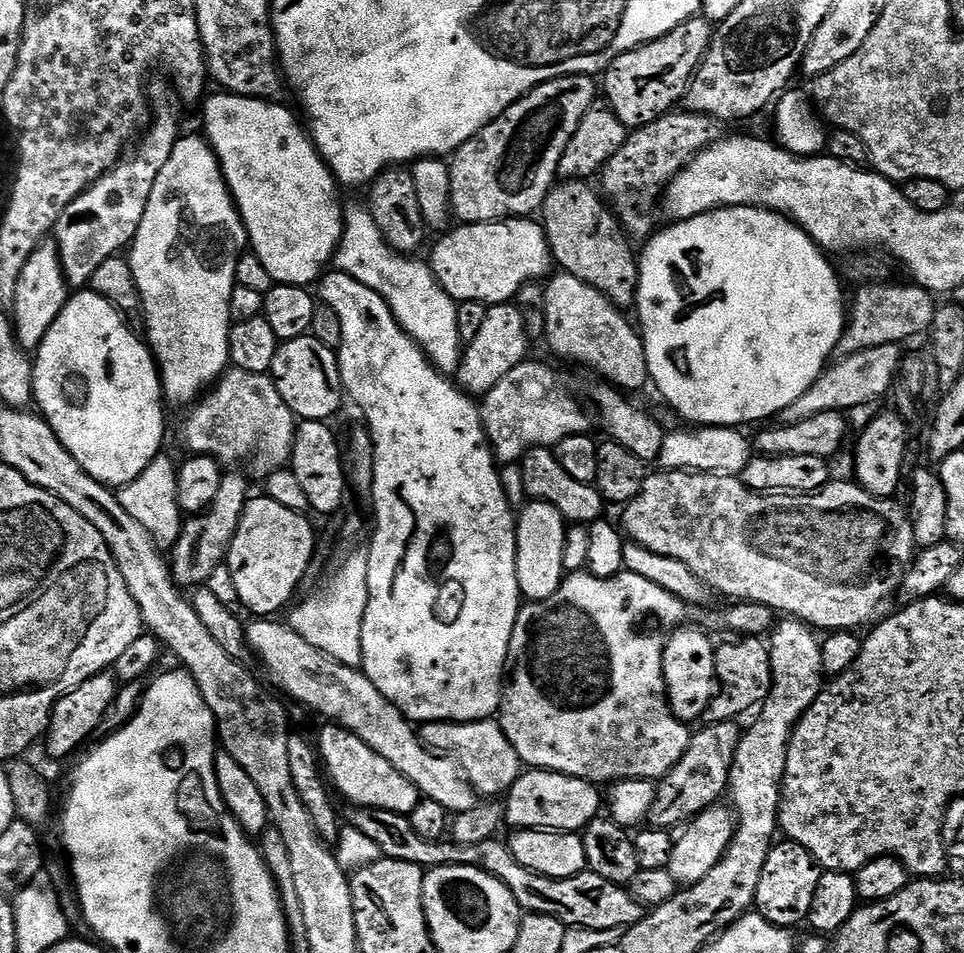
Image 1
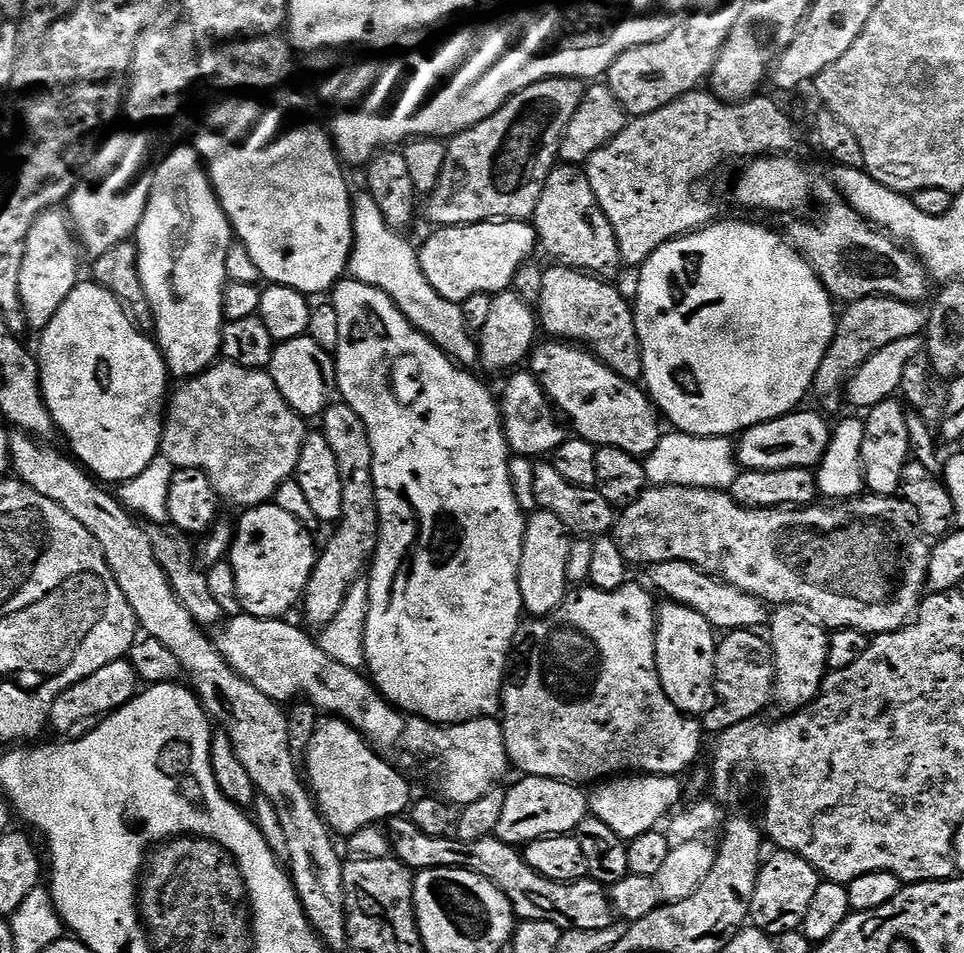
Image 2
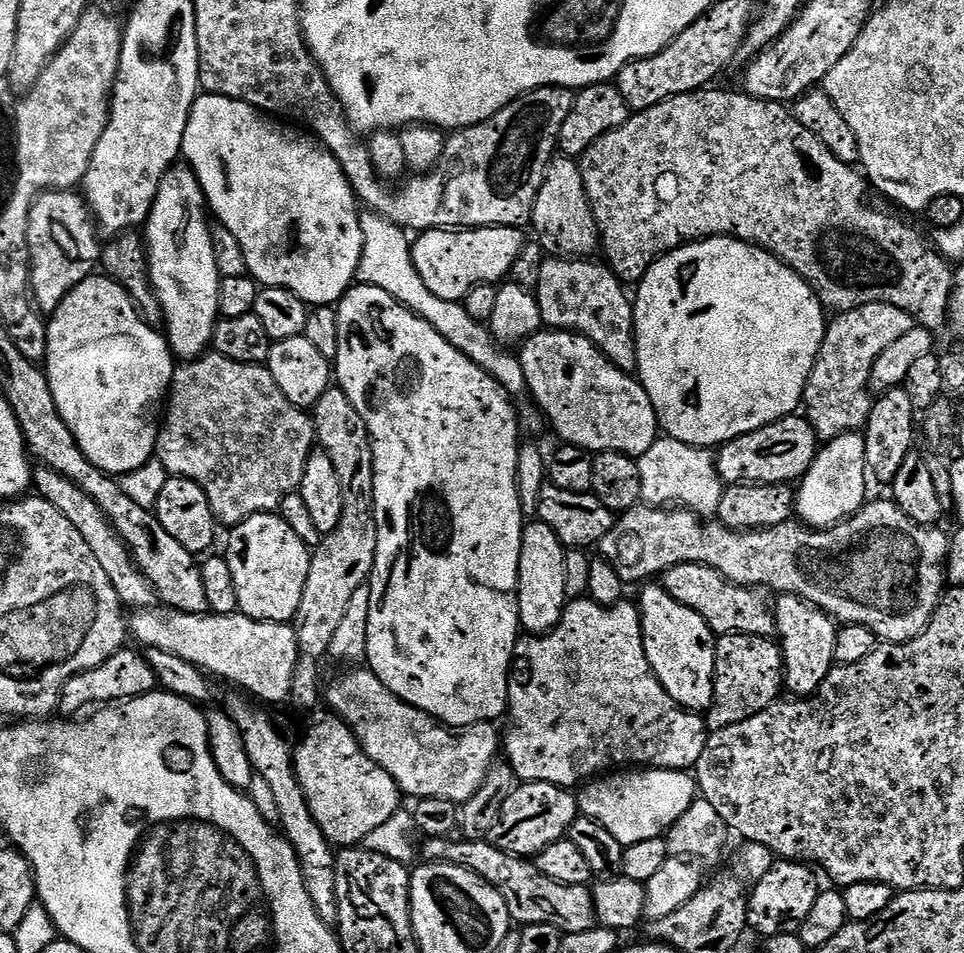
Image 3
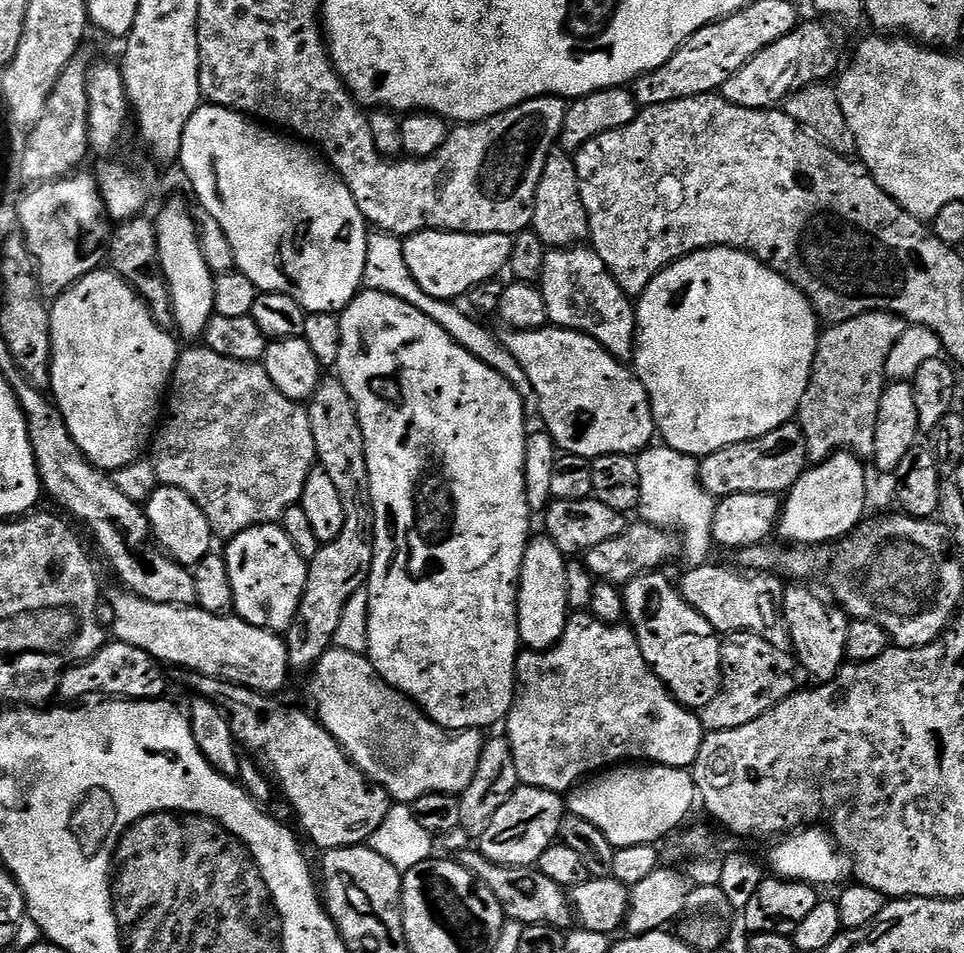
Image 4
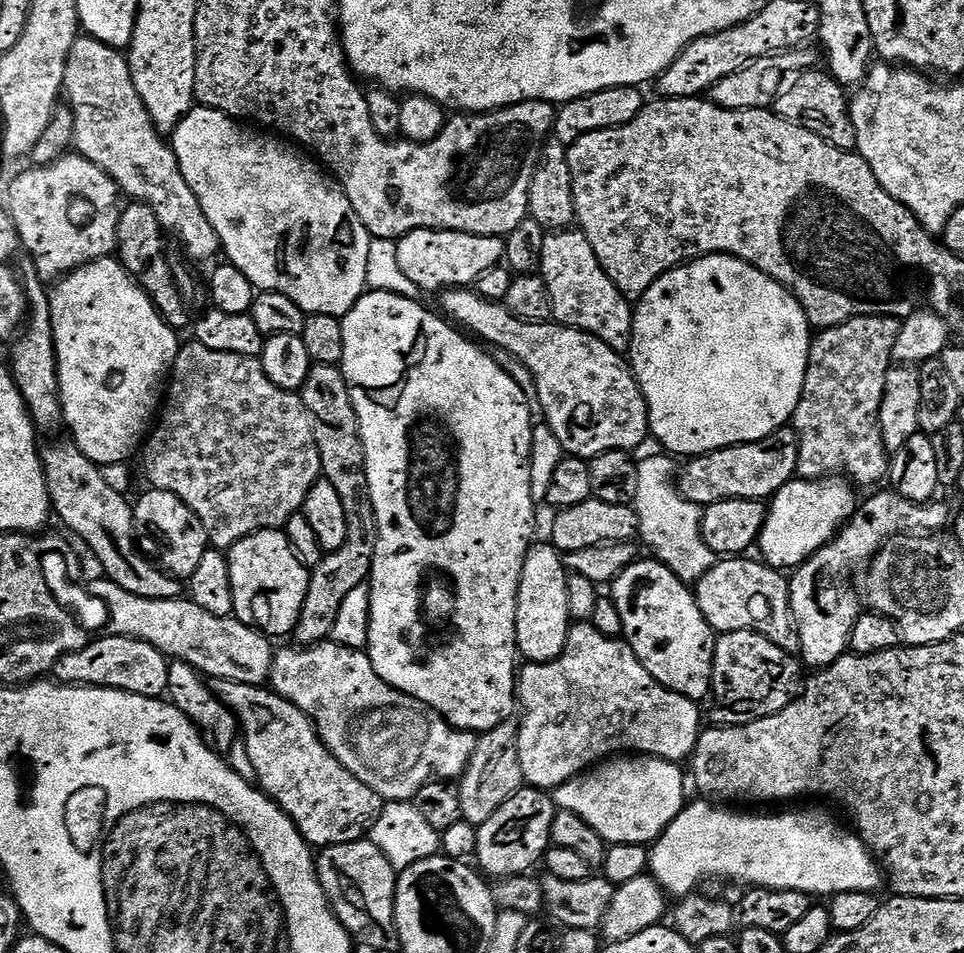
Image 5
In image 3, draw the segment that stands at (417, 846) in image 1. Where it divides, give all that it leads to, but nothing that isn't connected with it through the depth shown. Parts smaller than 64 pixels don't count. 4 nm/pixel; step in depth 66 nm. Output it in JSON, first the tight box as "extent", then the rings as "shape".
{"extent":[423,836,597,934],"shape":[[[434,836],[423,841],[423,859],[428,862],[457,864],[481,876],[502,898],[508,907],[509,917],[520,926],[529,924],[549,924],[561,934],[590,932],[597,927],[596,907],[592,905],[592,888],[579,884],[570,886],[551,880],[542,874],[531,859],[511,856],[509,852],[498,850],[487,839],[450,842],[443,836]]]}

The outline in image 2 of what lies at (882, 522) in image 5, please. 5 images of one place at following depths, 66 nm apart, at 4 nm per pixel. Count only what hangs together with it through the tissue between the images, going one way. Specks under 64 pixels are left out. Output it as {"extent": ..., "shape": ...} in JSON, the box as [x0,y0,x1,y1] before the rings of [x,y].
{"extent":[766,604,829,713],"shape":[[[781,604],[771,613],[766,625],[772,631],[770,643],[776,681],[772,687],[775,707],[785,708],[785,713],[799,712],[809,707],[820,694],[820,687],[829,671],[828,637],[829,629],[817,622],[805,609],[795,604]]]}

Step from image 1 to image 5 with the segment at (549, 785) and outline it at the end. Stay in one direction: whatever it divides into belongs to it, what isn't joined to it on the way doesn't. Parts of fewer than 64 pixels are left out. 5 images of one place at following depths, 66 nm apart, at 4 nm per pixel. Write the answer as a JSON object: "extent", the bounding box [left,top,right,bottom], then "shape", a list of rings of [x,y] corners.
{"extent":[474,786,558,878],"shape":[[[525,786],[514,793],[487,822],[476,828],[477,848],[474,855],[479,871],[488,878],[523,876],[544,859],[552,844],[550,826],[558,808],[547,791]]]}

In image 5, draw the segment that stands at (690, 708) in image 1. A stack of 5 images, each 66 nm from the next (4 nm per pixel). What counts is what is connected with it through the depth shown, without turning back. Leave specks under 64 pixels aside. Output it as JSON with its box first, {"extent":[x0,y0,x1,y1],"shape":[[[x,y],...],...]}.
{"extent":[610,559,717,702],"shape":[[[637,559],[629,568],[623,568],[610,585],[610,597],[616,604],[624,627],[623,639],[634,650],[638,662],[663,688],[682,694],[697,702],[703,701],[712,690],[712,659],[717,637],[712,627],[702,618],[693,589],[684,583],[660,560]]]}

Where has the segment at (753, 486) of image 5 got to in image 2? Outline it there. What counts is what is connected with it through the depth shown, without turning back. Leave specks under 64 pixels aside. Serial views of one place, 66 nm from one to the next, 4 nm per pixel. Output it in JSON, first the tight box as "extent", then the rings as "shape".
{"extent":[735,410,832,472],"shape":[[[797,410],[773,420],[755,424],[739,433],[735,460],[749,472],[778,472],[791,468],[815,469],[832,441],[832,428],[816,412]]]}

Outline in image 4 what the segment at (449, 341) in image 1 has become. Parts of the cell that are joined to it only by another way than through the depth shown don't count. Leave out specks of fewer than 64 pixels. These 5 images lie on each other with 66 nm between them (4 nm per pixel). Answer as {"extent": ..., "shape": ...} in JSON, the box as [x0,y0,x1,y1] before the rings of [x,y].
{"extent":[364,230,540,417],"shape":[[[379,230],[373,231],[369,235],[364,284],[373,292],[385,292],[398,297],[402,302],[422,310],[422,314],[426,314],[434,322],[438,322],[438,326],[442,326],[442,330],[446,330],[446,334],[450,334],[452,341],[458,346],[470,350],[470,354],[474,354],[474,358],[486,362],[486,366],[490,366],[490,370],[498,370],[498,374],[502,374],[502,378],[506,378],[506,382],[510,382],[514,386],[514,390],[518,390],[524,403],[525,417],[539,417],[540,407],[538,406],[538,398],[534,394],[534,386],[530,386],[530,378],[526,378],[526,370],[522,370],[522,366],[518,366],[518,358],[514,358],[514,354],[510,354],[510,350],[504,348],[498,336],[495,336],[490,329],[483,328],[479,324],[479,322],[481,323],[479,319],[473,318],[467,311],[464,313],[462,309],[456,308],[460,306],[455,303],[436,300],[420,289],[418,282],[414,282],[414,278],[406,266],[404,240],[401,237]]]}

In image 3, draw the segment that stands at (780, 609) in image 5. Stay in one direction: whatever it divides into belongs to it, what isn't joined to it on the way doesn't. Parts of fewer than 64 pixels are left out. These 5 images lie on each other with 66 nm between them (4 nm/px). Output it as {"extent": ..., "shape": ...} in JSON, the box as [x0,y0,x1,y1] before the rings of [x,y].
{"extent":[662,564,777,638],"shape":[[[679,564],[670,570],[666,570],[662,577],[662,586],[670,594],[670,598],[674,598],[678,602],[682,602],[682,606],[690,606],[690,610],[694,610],[694,614],[698,614],[708,625],[712,627],[712,631],[720,636],[731,636],[739,634],[741,636],[767,636],[769,638],[776,636],[776,597],[777,593],[773,592],[770,588],[748,588],[745,584],[735,584],[730,582],[718,570],[714,570],[705,564]]]}

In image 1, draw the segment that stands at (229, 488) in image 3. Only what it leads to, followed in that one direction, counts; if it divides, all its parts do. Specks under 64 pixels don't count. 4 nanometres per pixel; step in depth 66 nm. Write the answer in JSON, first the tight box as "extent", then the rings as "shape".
{"extent":[184,367,298,478],"shape":[[[229,367],[214,387],[191,405],[190,411],[192,413],[184,424],[184,444],[189,448],[189,453],[212,456],[224,466],[244,464],[248,460],[249,466],[260,475],[260,478],[277,472],[292,459],[298,417],[290,410],[290,406],[286,406],[282,394],[278,394],[278,386],[273,382],[271,375],[250,374],[250,370]]]}

